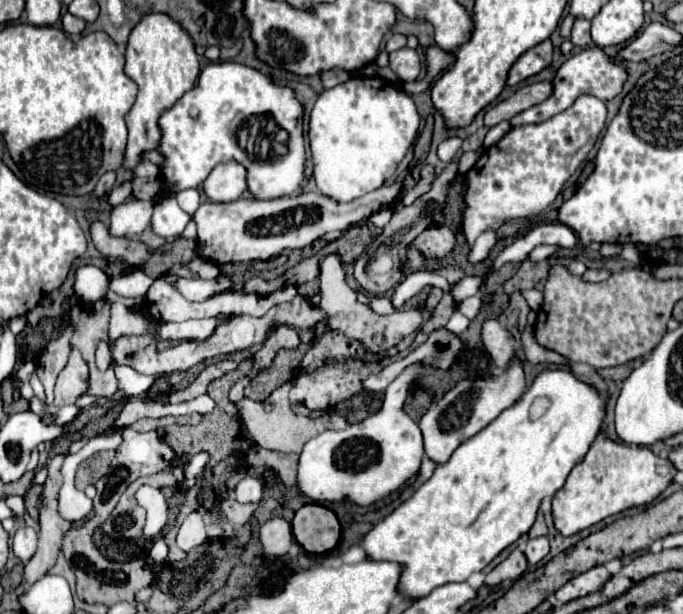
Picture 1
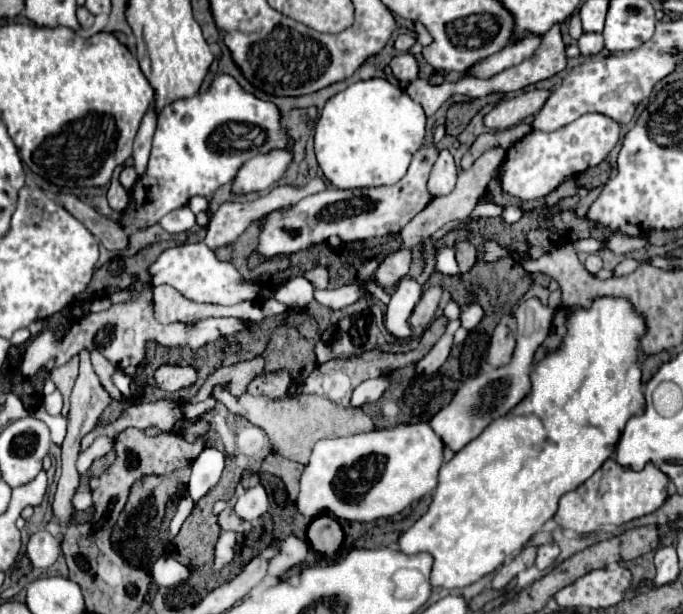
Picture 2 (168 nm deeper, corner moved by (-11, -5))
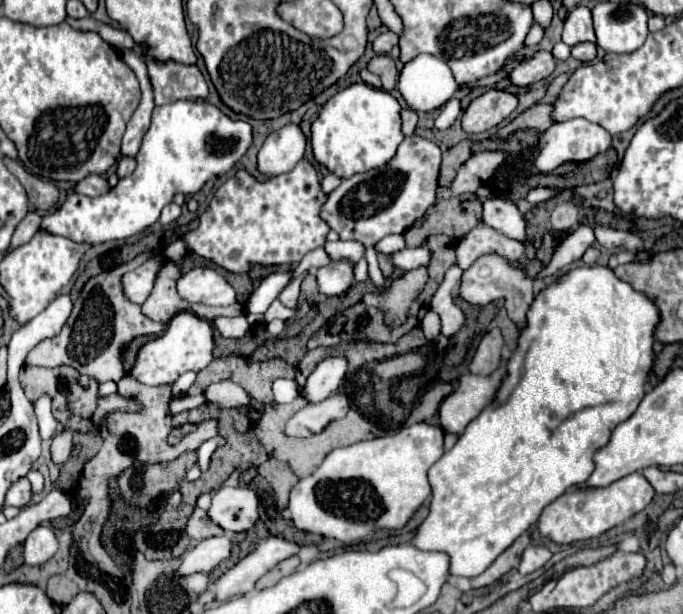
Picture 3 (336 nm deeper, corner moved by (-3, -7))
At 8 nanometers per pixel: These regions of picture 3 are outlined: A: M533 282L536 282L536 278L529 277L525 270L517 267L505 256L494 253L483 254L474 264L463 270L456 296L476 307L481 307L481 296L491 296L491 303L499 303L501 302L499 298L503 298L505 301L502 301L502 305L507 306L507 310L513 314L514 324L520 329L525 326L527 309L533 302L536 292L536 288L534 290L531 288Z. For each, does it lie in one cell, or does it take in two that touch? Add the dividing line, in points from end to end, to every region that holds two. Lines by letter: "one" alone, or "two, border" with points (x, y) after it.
A: one

